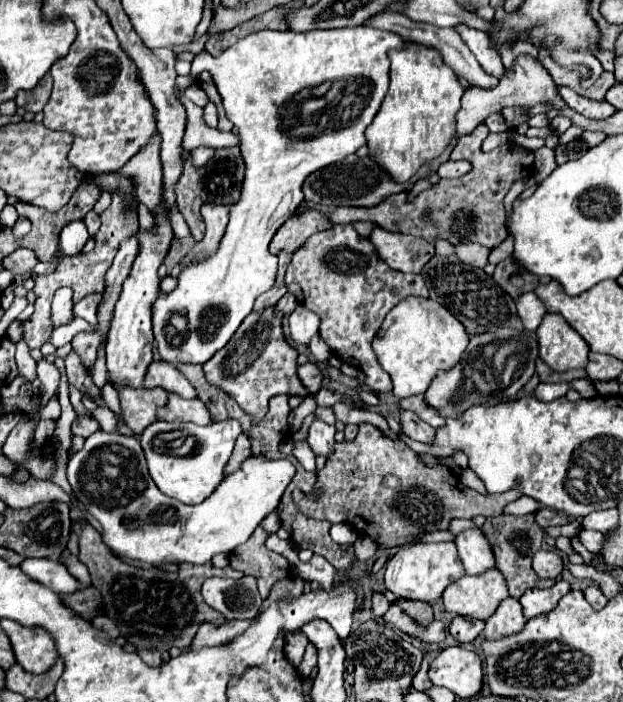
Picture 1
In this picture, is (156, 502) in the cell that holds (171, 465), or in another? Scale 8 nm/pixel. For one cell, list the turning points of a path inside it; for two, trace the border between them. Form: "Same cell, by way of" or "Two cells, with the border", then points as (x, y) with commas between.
Two cells, with the border (138, 437), (147, 461), (150, 477), (158, 486), (158, 489), (168, 497), (173, 497), (188, 505), (199, 505), (212, 496), (216, 487), (227, 476)

